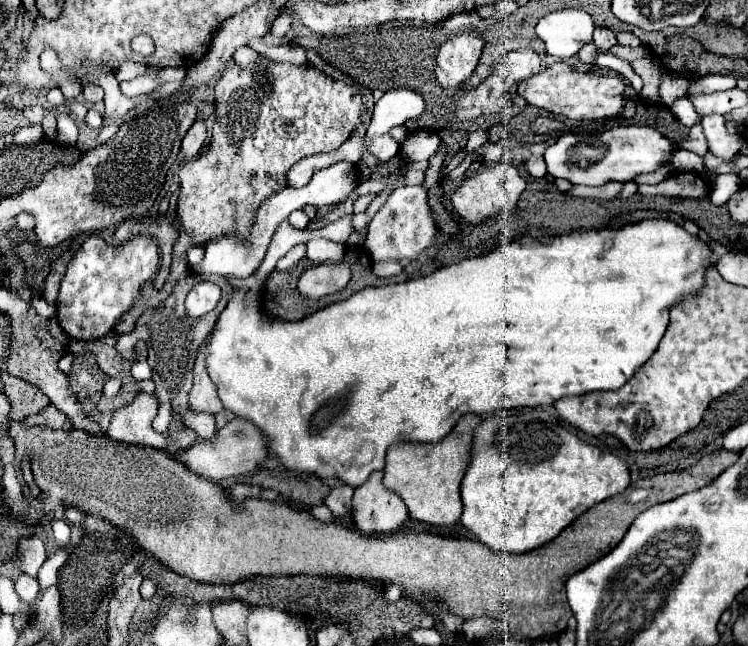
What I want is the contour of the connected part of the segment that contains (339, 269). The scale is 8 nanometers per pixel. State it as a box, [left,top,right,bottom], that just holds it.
[298,261,352,303]

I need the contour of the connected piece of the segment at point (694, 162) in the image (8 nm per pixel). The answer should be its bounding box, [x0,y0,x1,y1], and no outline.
[672,149,704,171]

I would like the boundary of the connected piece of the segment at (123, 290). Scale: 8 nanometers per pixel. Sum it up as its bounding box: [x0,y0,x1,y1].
[56,235,158,341]

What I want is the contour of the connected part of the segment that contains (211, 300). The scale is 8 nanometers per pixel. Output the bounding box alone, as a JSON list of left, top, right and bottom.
[186,281,220,317]

